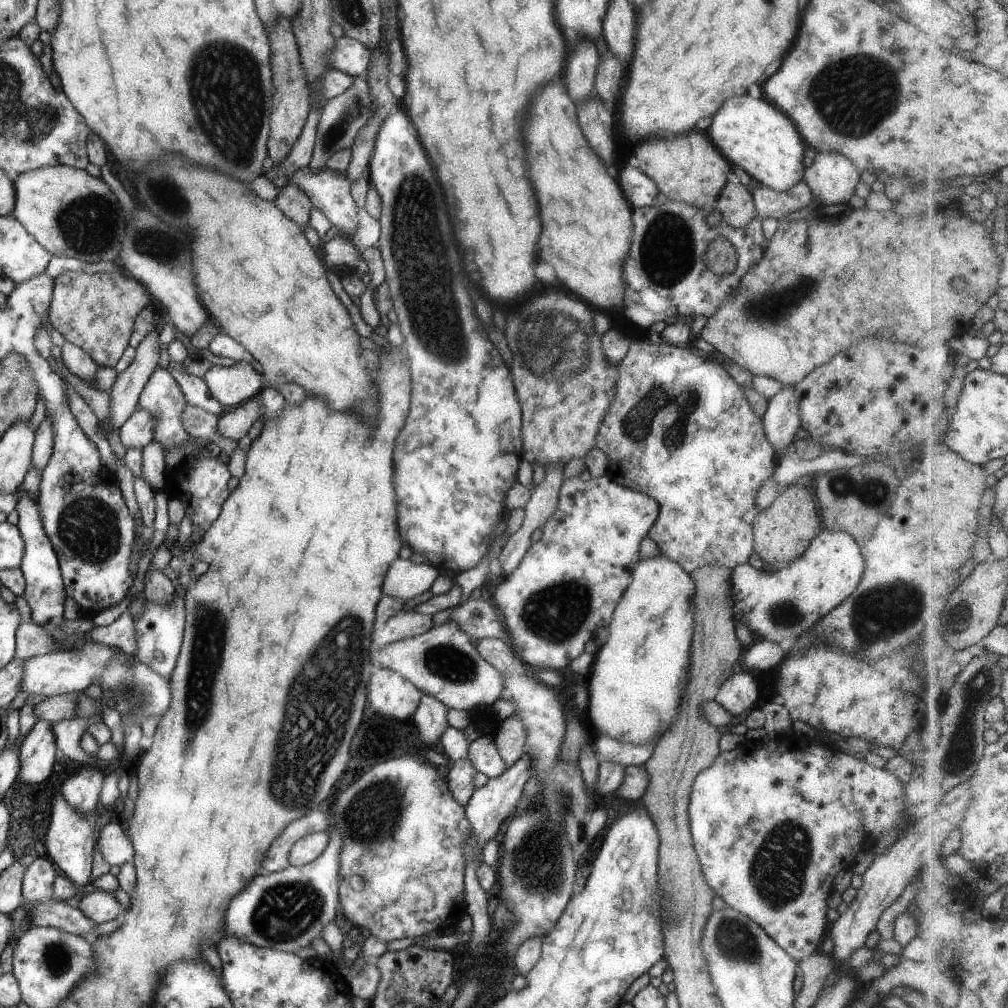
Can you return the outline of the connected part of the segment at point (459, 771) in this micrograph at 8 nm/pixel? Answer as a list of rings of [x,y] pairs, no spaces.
[[[467,756],[461,758],[459,762],[454,762],[449,772],[447,772],[447,788],[449,794],[453,796],[453,800],[457,800],[457,804],[465,807],[469,798],[473,795],[473,779],[477,773]]]

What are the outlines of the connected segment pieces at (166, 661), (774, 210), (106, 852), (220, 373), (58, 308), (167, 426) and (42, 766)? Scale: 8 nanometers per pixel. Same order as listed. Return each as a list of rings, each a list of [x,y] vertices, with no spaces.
[[[173,596],[167,604],[145,601],[143,612],[134,620],[135,624],[135,648],[134,656],[143,664],[147,664],[153,672],[163,676],[169,682],[169,676],[176,664],[179,654],[179,646],[182,642],[184,628],[184,600],[181,596]]]
[[[803,180],[795,182],[789,190],[783,191],[752,185],[750,194],[759,219],[779,219],[781,216],[805,208],[812,201],[811,192]]]
[[[115,818],[99,830],[97,848],[99,848],[99,854],[109,865],[119,867],[125,862],[133,862],[133,846],[127,833],[121,830],[121,826]]]
[[[243,360],[227,367],[211,365],[202,379],[222,406],[237,406],[261,390],[260,374]]]
[[[121,270],[84,274],[63,272],[54,279],[47,321],[65,339],[81,348],[96,366],[113,368],[128,346],[134,319],[149,296],[139,282]]]
[[[157,366],[154,372],[151,372],[148,382],[145,382],[138,400],[139,410],[145,410],[151,418],[153,418],[153,438],[151,440],[158,442],[163,446],[163,454],[173,448],[173,446],[181,446],[185,444],[191,436],[183,429],[180,420],[180,414],[186,406],[185,398],[179,384],[171,377],[167,370],[163,370]]]
[[[45,720],[35,722],[27,735],[17,746],[19,760],[19,783],[37,784],[47,778],[55,760],[55,738],[51,723]]]

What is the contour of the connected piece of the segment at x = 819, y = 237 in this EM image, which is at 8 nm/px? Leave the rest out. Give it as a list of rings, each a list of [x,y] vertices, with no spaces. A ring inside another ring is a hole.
[[[943,200],[938,201],[916,201],[913,203],[902,204],[899,208],[886,212],[876,212],[869,208],[862,207],[852,209],[847,216],[835,222],[834,220],[802,219],[797,221],[780,221],[777,224],[772,237],[763,246],[762,258],[750,267],[750,270],[741,276],[739,284],[733,288],[726,300],[721,300],[719,308],[707,318],[705,326],[697,334],[710,344],[714,351],[721,356],[725,356],[739,368],[749,372],[752,376],[779,380],[782,387],[795,386],[807,374],[847,348],[849,344],[858,342],[859,338],[876,336],[888,342],[899,342],[908,346],[915,346],[923,349],[924,347],[942,347],[948,345],[953,338],[964,336],[970,333],[973,326],[975,314],[986,306],[987,300],[995,295],[999,288],[999,274],[1003,268],[1001,254],[997,253],[993,246],[992,230],[987,232],[985,224],[979,224],[968,218],[964,212],[953,208],[952,204],[947,204]]]

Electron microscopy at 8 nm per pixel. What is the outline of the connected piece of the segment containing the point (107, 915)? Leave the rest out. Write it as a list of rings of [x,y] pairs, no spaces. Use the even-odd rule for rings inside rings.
[[[96,889],[81,898],[78,910],[97,925],[114,920],[124,911],[122,906],[117,904],[113,894]]]

